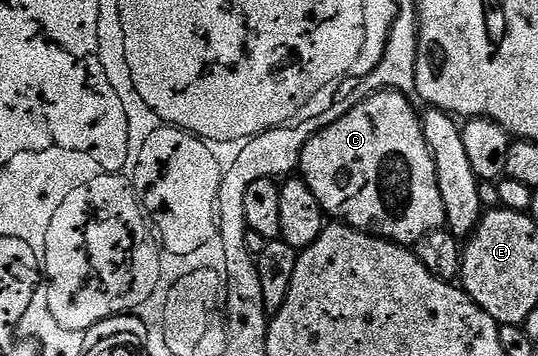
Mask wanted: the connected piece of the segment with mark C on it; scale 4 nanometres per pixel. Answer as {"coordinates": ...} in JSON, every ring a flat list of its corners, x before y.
{"coordinates":[[382,89,358,103,342,119,330,123,306,143,300,153,299,176,307,182,310,191,329,218,354,227,363,233,373,233,405,247,415,246,422,235,445,228,442,191,436,174,436,164,426,143,421,114,411,105,409,94,394,89]]}

